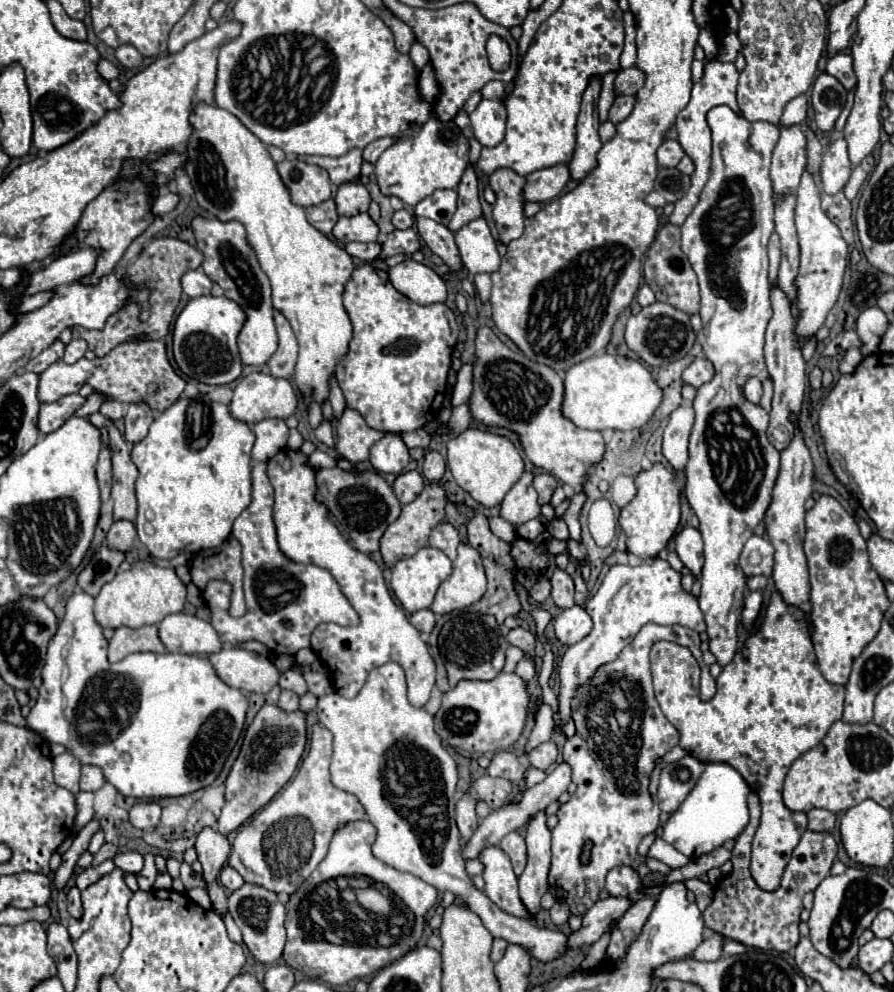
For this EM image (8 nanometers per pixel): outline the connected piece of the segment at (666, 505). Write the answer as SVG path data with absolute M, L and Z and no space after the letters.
M654 464L650 470L636 474L634 478L638 494L632 502L628 502L620 512L620 528L628 536L626 546L628 552L646 560L658 556L662 548L666 548L668 540L674 536L680 524L680 490L676 486L674 474L664 464Z

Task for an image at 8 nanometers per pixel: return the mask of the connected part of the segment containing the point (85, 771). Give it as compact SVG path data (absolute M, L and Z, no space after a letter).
M82 766L82 778L80 778L80 790L84 792L96 792L104 786L104 774L98 766Z

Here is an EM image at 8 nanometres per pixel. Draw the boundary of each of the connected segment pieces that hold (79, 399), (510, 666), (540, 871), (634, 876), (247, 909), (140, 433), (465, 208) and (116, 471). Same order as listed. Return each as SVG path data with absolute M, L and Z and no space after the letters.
M68 394L56 402L50 404L42 404L40 406L40 418L38 418L38 428L48 434L58 430L72 414L74 410L78 410L82 404L86 402L84 396L80 394Z
M510 646L508 652L506 652L506 664L504 664L504 672L514 672L516 664L524 658L524 652L516 646Z
M538 812L528 822L526 832L528 866L518 878L520 900L532 918L540 912L540 898L548 890L548 868L550 868L550 830L546 828L546 814Z
M618 866L612 868L606 876L606 890L610 896L628 896L630 892L638 890L640 876L630 866Z
M246 882L236 892L230 894L228 910L244 936L244 944L254 954L254 958L260 962L266 962L266 964L278 962L282 956L284 944L286 944L286 930L284 930L286 910L284 910L284 904L278 900L278 894L266 890L258 884Z
M130 404L128 406L128 412L126 412L126 432L124 432L124 438L128 442L140 442L146 434L148 434L148 428L154 420L154 412L148 408L148 404Z
M468 166L458 184L458 210L454 212L448 224L448 230L458 232L464 224L480 216L482 216L482 208L480 208L480 198L478 198L478 180L474 174L474 168Z
M128 452L128 456L112 456L112 474L114 474L114 486L112 486L112 500L114 500L114 520L130 520L132 524L136 522L136 494L134 494L134 482L136 482L136 478L138 478L138 468L134 466L134 462L130 460L130 452Z

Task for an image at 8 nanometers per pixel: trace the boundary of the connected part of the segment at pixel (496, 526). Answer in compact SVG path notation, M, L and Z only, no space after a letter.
M500 516L490 518L490 528L492 528L492 532L494 532L498 538L502 538L504 542L516 542L516 540L518 540L516 528L514 528L512 524L508 524L508 522L506 522L504 518L500 518Z

